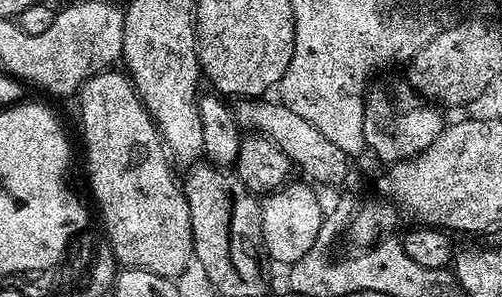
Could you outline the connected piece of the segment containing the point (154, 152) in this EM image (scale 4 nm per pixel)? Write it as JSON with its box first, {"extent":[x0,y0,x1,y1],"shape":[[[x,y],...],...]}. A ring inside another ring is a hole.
{"extent":[78,70,194,278],"shape":[[[105,70],[90,77],[78,93],[80,120],[84,123],[84,152],[88,155],[88,172],[92,175],[92,196],[104,219],[103,235],[115,244],[115,253],[124,268],[137,268],[150,274],[177,278],[194,264],[190,206],[184,197],[183,187],[178,183],[178,176],[176,180],[172,173],[173,161],[164,147],[160,129],[140,101],[131,76],[116,71]]]}

